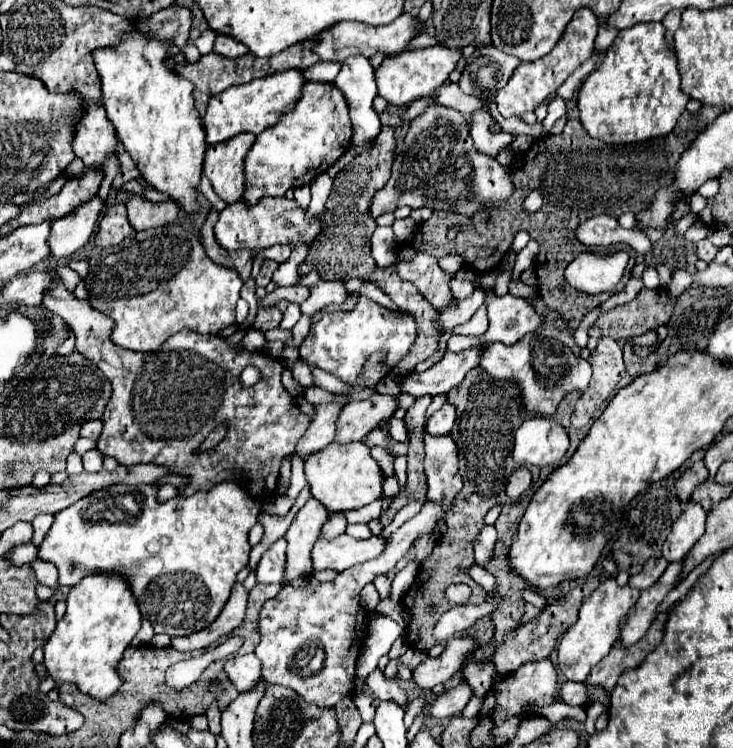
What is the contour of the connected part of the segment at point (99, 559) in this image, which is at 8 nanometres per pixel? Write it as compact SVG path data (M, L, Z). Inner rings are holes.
M220 482L206 492L194 492L192 496L174 496L168 502L158 502L158 486L110 486L88 494L76 504L54 514L52 528L40 544L38 558L54 562L58 566L60 586L72 588L84 576L92 574L116 574L120 572L130 584L132 594L138 600L142 618L150 620L154 632L168 636L184 636L210 626L230 598L230 590L236 582L236 574L248 564L250 544L248 532L258 522L260 502L250 496L236 482ZM164 574L190 574L194 580L156 580Z

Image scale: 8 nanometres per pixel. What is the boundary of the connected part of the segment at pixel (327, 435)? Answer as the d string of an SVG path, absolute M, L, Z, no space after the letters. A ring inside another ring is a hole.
M324 402L316 404L316 416L310 422L306 434L296 444L296 454L306 460L310 454L320 452L334 440L334 422L338 418L338 410L342 406L338 402Z

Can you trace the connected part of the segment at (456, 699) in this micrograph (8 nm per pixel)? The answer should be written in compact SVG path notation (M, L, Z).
M460 682L458 686L446 690L434 702L430 702L424 714L430 720L446 720L446 718L458 716L470 698L472 698L470 686L466 682Z

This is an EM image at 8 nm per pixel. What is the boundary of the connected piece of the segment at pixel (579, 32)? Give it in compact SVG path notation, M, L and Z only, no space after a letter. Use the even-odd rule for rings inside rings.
M580 8L574 18L570 20L566 32L562 34L558 46L546 54L544 58L540 60L534 60L534 62L522 62L512 78L508 80L508 86L498 90L496 94L496 104L498 104L498 110L504 118L510 118L510 116L522 116L524 112L534 112L542 102L546 102L550 96L554 96L558 92L558 88L564 84L564 80L580 66L584 64L592 52L594 52L594 40L596 40L596 34L598 34L598 20L594 16L592 10L588 8Z

